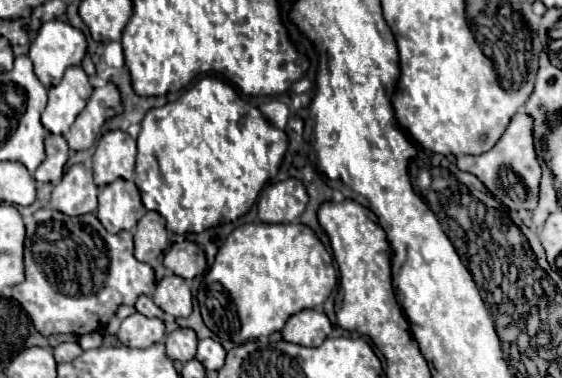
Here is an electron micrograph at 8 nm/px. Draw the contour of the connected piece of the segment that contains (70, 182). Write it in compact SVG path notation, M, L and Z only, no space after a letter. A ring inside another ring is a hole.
M83 164L71 166L63 180L51 194L51 208L67 216L83 216L97 210L99 188L93 182L93 174Z

